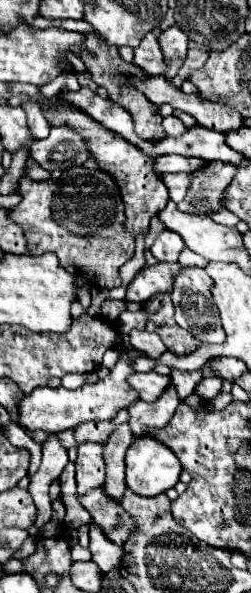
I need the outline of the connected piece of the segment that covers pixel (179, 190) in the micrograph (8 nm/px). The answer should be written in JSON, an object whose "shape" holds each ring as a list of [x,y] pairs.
{"shape":[[[166,173],[166,175],[162,175],[162,177],[164,177],[164,183],[168,185],[170,199],[172,199],[174,203],[184,201],[186,191],[188,191],[190,185],[192,185],[192,175],[188,175],[188,173]]]}

